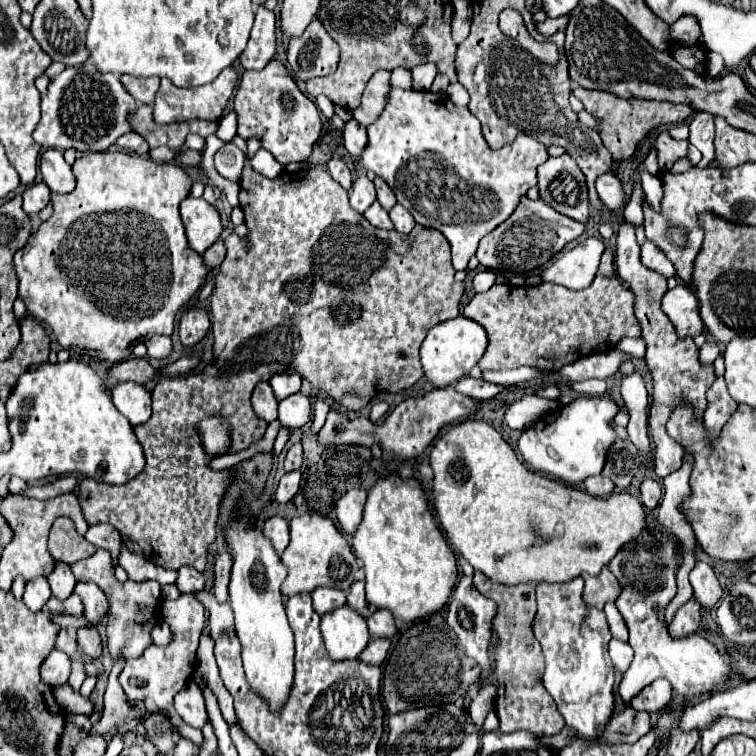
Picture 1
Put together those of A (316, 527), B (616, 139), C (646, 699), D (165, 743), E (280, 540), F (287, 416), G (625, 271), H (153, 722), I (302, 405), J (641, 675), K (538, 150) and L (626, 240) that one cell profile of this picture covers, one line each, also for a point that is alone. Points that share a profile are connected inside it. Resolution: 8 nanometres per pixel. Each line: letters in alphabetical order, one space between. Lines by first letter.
A
B
C
D H
E
F I
G L
J
K

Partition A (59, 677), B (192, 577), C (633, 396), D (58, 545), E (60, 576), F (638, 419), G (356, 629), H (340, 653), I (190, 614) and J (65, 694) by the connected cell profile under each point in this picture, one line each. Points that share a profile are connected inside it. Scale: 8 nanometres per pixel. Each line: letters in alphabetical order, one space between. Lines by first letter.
A
B
C F
D
E
G H
I
J

